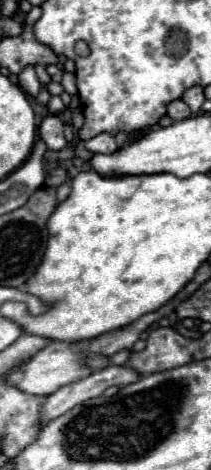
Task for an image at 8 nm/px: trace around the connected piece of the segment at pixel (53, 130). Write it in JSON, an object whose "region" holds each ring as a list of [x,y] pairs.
{"region":[[[49,114],[41,126],[39,126],[39,136],[41,140],[47,144],[47,148],[51,150],[61,150],[67,142],[65,142],[65,136],[63,136],[63,120],[55,114]]]}

